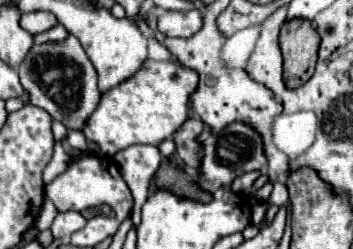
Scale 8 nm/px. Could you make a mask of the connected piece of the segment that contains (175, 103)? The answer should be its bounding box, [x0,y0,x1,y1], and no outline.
[84,59,198,157]

